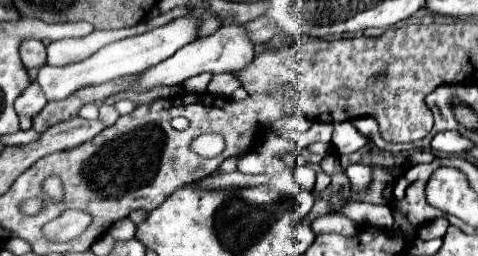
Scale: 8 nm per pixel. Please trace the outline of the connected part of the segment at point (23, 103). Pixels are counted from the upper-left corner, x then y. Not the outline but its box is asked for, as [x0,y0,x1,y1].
[16,83,46,117]

